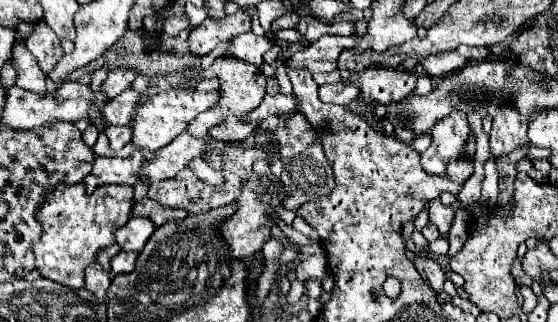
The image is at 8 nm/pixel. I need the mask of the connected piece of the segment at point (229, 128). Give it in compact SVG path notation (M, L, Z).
M228 116L228 120L222 120L220 124L210 128L210 136L216 140L246 140L252 136L258 124L246 124L236 116Z

